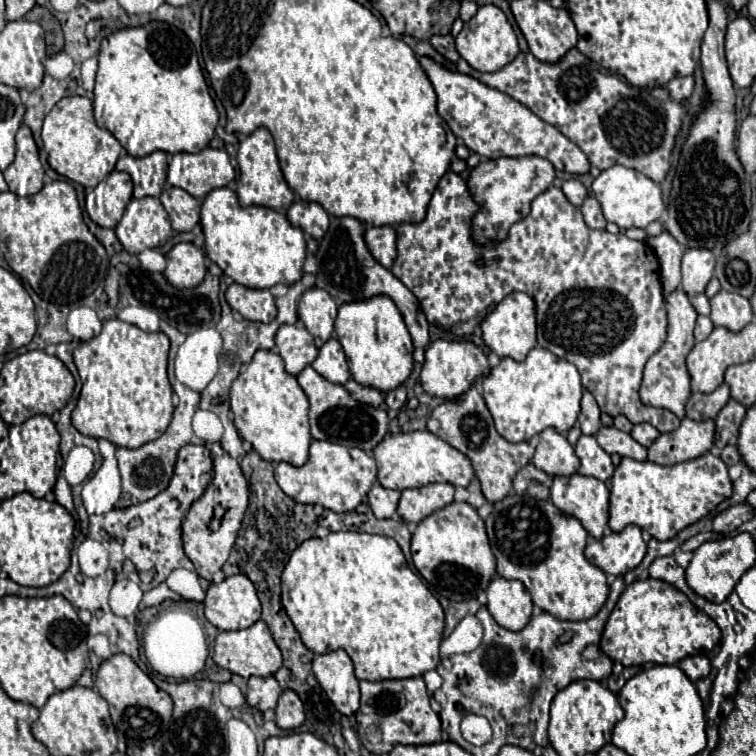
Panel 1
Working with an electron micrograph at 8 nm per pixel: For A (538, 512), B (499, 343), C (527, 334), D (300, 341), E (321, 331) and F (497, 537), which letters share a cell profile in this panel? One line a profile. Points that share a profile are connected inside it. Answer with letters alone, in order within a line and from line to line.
A F
B C
D
E

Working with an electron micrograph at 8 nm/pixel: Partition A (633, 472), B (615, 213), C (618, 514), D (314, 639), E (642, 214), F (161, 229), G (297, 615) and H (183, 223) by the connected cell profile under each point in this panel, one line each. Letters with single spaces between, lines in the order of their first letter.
A C
B E
D G
F
H

